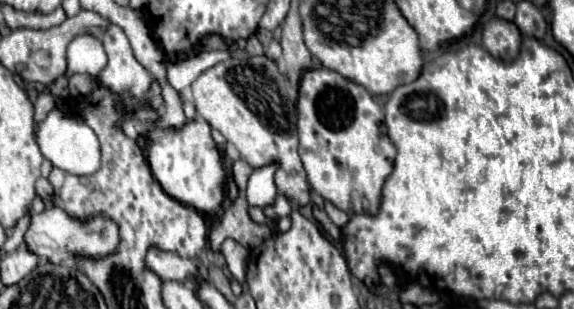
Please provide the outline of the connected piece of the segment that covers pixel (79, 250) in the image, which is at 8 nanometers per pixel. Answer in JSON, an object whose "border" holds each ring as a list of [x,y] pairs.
{"border":[[[48,200],[44,204],[44,210],[40,214],[32,214],[30,226],[24,234],[24,246],[28,252],[50,260],[52,264],[62,264],[68,258],[106,258],[116,250],[120,244],[120,230],[112,218],[104,218],[104,214],[96,214],[96,218],[88,218],[88,222],[80,222],[78,218],[72,218],[66,210],[60,210],[60,206],[52,206]]]}

